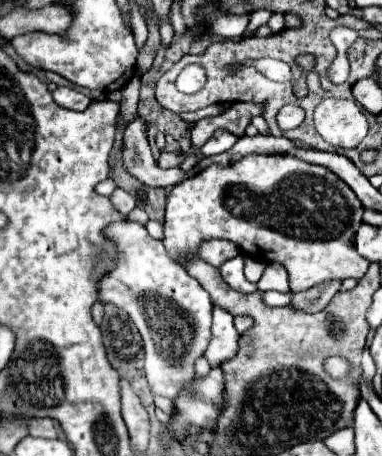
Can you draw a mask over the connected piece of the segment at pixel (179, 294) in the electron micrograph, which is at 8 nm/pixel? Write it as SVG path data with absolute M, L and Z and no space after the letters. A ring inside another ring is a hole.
M116 222L106 228L106 236L118 246L118 260L114 270L100 282L100 302L112 302L122 308L144 340L146 350L146 378L154 396L164 396L174 400L192 380L194 380L194 362L206 352L212 338L212 302L208 292L194 280L180 264L168 258L162 240L154 240L148 230L138 222Z

